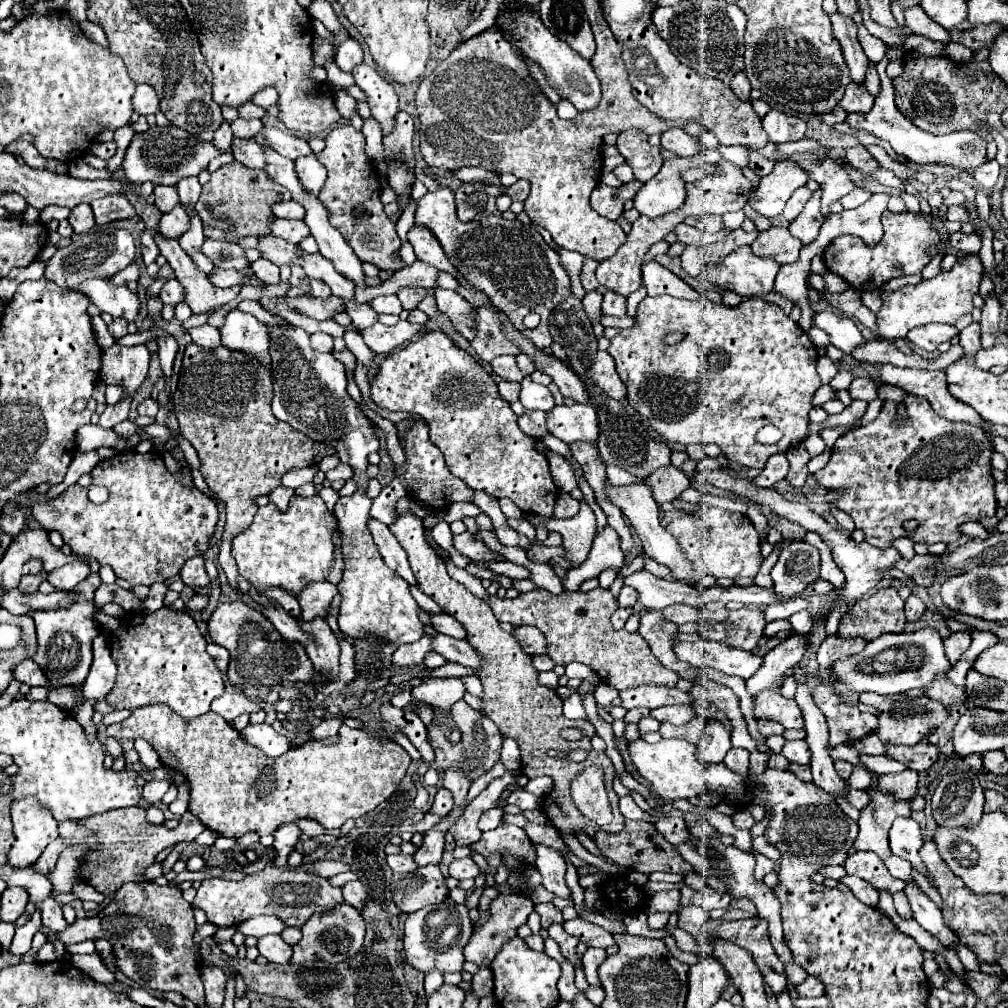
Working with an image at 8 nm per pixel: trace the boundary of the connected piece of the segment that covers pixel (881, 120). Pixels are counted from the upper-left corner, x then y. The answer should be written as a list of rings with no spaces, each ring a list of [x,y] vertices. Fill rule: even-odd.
[[[882,59],[880,63],[876,63],[876,69],[882,81],[882,89],[874,101],[874,107],[868,113],[848,113],[846,123],[850,127],[862,129],[882,141],[888,141],[898,155],[904,155],[906,159],[916,161],[916,163],[940,163],[940,165],[952,165],[964,171],[968,167],[978,167],[988,161],[986,143],[974,131],[958,131],[958,133],[938,137],[938,135],[930,135],[928,131],[920,131],[914,123],[908,123],[908,119],[898,111],[894,103],[894,87],[892,87],[892,79],[886,75],[886,65],[888,65],[888,59]]]

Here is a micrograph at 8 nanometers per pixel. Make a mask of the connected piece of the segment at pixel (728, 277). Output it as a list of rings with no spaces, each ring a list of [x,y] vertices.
[[[742,245],[720,259],[720,263],[706,263],[704,271],[698,275],[700,283],[710,283],[720,289],[736,291],[742,297],[762,297],[774,289],[774,277],[782,265],[770,257],[756,257],[750,245]]]

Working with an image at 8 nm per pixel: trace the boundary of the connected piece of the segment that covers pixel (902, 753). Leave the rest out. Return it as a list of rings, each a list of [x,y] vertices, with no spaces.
[[[916,743],[910,747],[888,747],[888,757],[904,763],[908,769],[914,771],[926,771],[930,769],[938,757],[940,757],[940,747],[932,743]]]

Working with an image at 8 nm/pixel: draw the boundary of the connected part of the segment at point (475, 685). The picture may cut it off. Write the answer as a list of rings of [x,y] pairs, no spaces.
[[[466,675],[466,677],[460,677],[462,681],[464,681],[464,685],[466,685],[466,691],[468,693],[472,693],[472,695],[480,695],[480,693],[484,693],[482,691],[482,683],[480,683],[480,679],[476,677],[476,675]]]

